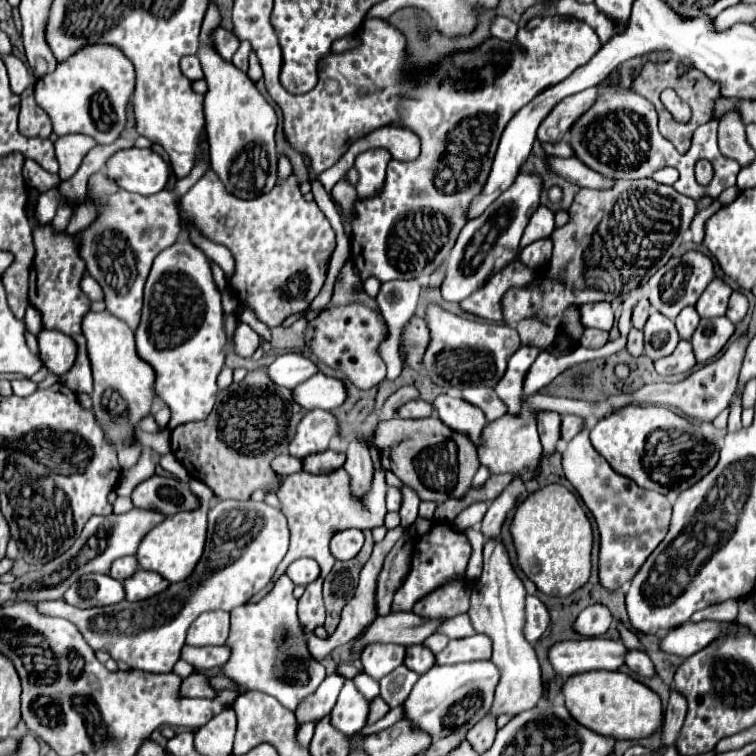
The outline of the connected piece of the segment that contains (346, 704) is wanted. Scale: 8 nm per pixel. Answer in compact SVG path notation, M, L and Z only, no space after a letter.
M347 680L329 718L333 722L333 728L341 730L341 734L353 736L365 726L367 712L369 712L369 702L357 692L353 682Z

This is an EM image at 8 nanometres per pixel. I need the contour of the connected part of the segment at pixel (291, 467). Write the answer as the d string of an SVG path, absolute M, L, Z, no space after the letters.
M291 454L277 456L277 458L273 460L273 470L275 470L275 472L279 472L281 476L301 472L301 458L293 458Z

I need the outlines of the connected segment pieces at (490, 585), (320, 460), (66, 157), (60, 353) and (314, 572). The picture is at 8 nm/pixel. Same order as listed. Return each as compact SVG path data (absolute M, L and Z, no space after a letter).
M489 538L483 548L483 574L473 588L469 618L479 634L487 634L493 642L493 658L491 662L501 670L501 678L495 690L493 714L509 714L515 716L523 710L537 706L541 698L541 670L533 650L533 644L525 640L525 600L527 592L517 576L509 552L499 538Z
M325 450L303 458L303 470L311 474L329 474L337 468L343 468L343 464L345 464L345 454L337 454L333 450Z
M69 134L69 136L61 136L55 142L55 152L57 152L57 160L59 160L59 178L67 180L71 178L77 168L81 166L81 160L85 158L85 154L95 146L97 142L93 142L93 138L85 136L85 134Z
M41 330L37 340L43 364L55 376L63 376L69 370L69 366L73 366L77 356L77 344L73 342L73 338L57 330Z
M299 558L295 562L289 564L287 568L287 576L301 586L307 586L309 582L313 582L319 576L319 564L311 558Z

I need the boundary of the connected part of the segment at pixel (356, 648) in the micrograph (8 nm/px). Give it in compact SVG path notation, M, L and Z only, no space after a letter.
M395 612L387 616L377 616L355 640L351 650L357 654L371 644L401 644L413 646L421 644L427 636L435 632L441 620L423 620L413 612Z

